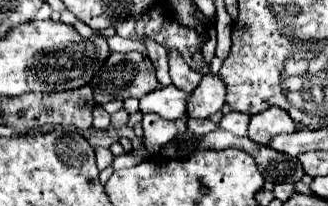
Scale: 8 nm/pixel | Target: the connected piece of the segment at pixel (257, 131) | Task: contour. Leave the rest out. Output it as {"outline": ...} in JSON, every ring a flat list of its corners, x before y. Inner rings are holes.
{"outline":[[270,107,258,115,252,115,248,125,248,137,260,145,268,145,278,133,294,133,296,123,290,119,288,111]]}

